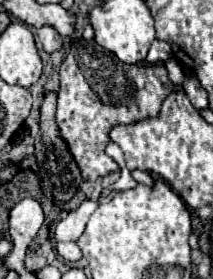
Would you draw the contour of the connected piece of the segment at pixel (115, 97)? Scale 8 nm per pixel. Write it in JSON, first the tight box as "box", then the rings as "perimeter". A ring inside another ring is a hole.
{"box":[58,40,174,180],"perimeter":[[[74,40],[66,60],[60,66],[58,90],[58,126],[84,180],[96,180],[118,170],[118,164],[104,154],[108,130],[114,124],[130,124],[156,116],[162,100],[174,90],[164,64],[124,64],[106,52],[94,40]]]}

